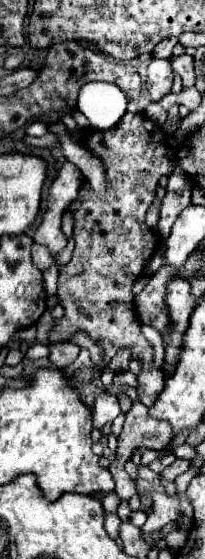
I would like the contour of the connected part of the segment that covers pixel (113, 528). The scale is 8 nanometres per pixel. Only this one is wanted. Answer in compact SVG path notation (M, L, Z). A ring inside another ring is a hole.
M111 513L105 515L105 529L107 529L111 539L117 539L117 535L119 535L119 523L121 523L121 519L117 515L111 515Z

